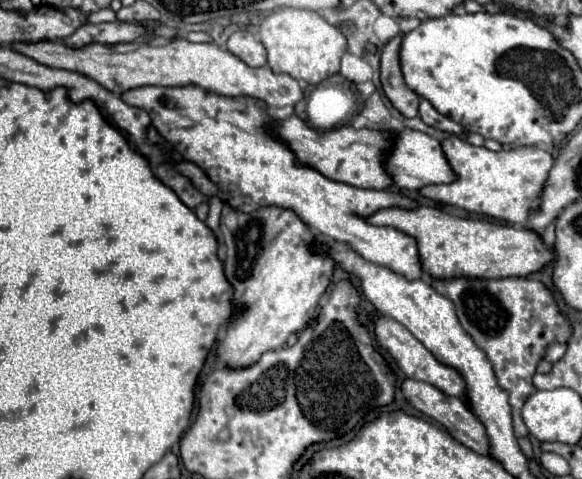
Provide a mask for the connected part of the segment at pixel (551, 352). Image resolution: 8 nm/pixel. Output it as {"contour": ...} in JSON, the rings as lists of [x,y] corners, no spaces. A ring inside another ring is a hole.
{"contour":[[[552,342],[552,344],[548,344],[548,348],[546,348],[546,360],[548,362],[558,362],[562,356],[564,356],[564,352],[566,352],[566,344],[560,344],[560,342]]]}

